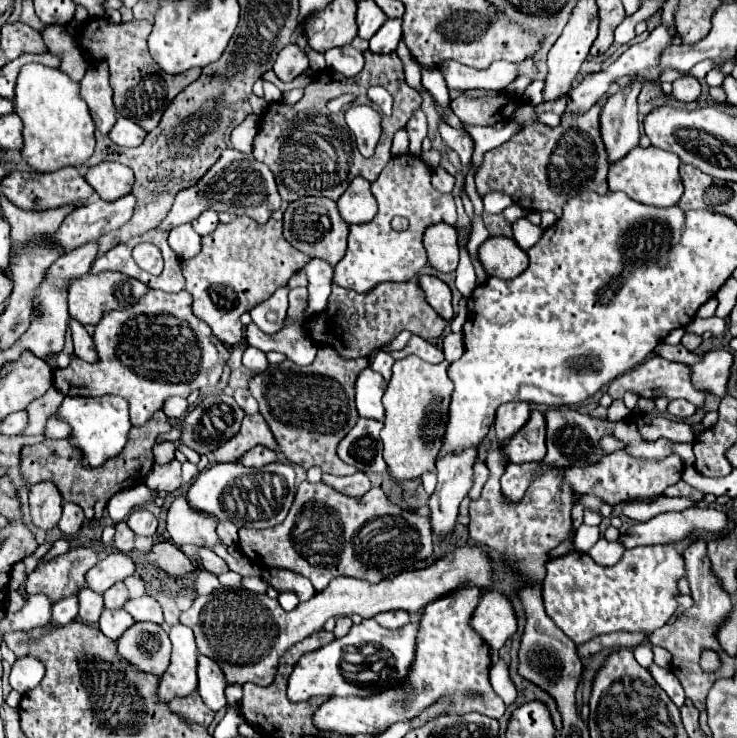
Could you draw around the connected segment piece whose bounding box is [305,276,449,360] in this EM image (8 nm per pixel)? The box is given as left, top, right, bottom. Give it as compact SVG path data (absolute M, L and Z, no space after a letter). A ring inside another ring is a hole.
M413 276L409 282L385 282L375 286L367 294L345 290L333 282L327 308L321 314L310 317L305 324L305 330L317 345L334 348L345 360L369 356L375 348L389 344L401 330L423 332L425 340L435 340L445 332L449 322L439 318L437 312L433 312L433 308L425 302L423 290L419 288L417 280L419 276ZM320 316L331 319L331 322L324 326L328 328L323 329L322 323L315 322Z

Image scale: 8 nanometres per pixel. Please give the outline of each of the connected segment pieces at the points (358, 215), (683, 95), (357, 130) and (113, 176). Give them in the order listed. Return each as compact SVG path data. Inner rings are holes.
M355 178L343 196L337 200L339 212L349 224L363 224L377 214L377 200L371 194L371 186L365 178Z
M681 76L673 82L673 92L671 92L677 100L681 102L693 102L699 98L701 94L701 84L697 78L693 76Z
M351 106L345 112L347 126L355 134L357 148L365 157L373 156L379 136L381 136L381 114L371 106Z
M101 162L85 172L85 180L101 200L111 202L131 192L133 172L119 162Z

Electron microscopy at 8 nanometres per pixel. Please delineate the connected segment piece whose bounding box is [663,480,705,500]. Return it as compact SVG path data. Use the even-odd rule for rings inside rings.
M679 480L677 484L669 486L669 490L665 490L663 496L689 496L689 498L699 500L699 498L705 498L705 492L701 492L701 490L693 488L693 486L689 486L689 484L685 484L683 480Z

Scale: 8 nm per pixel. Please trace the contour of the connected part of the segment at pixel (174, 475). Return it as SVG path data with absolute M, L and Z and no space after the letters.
M171 460L169 464L155 464L145 480L147 488L155 492L173 492L177 490L183 480L181 480L181 462Z

